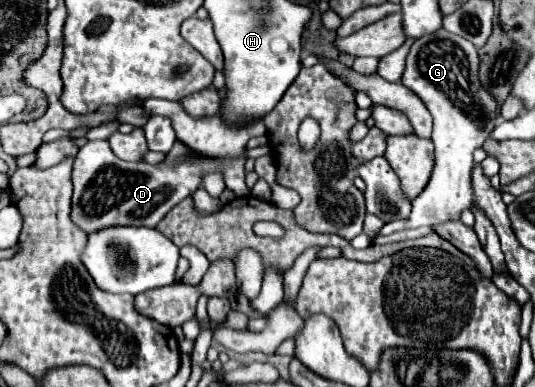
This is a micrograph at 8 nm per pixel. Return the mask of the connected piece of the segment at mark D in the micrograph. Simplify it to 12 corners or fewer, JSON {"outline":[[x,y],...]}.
{"outline":[[180,140],[160,164],[122,162],[86,142],[72,170],[84,232],[156,224],[220,172],[248,196],[244,156]]}

